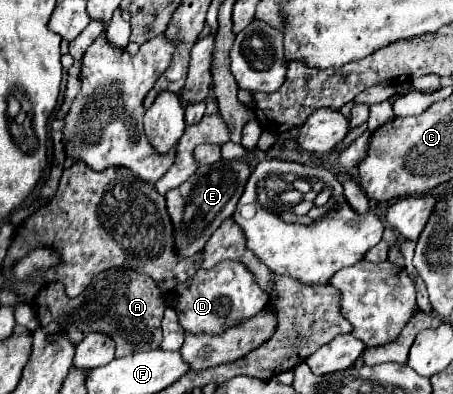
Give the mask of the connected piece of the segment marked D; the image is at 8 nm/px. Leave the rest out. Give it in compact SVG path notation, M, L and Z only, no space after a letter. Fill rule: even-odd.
M219 262L213 270L199 270L193 278L187 278L183 284L175 288L179 302L175 306L175 312L179 316L179 322L189 332L213 332L219 334L227 326L235 326L253 314L261 312L269 304L269 296L255 284L253 276L247 272L247 268L239 262ZM223 272L233 272L233 278L229 282L223 282Z

